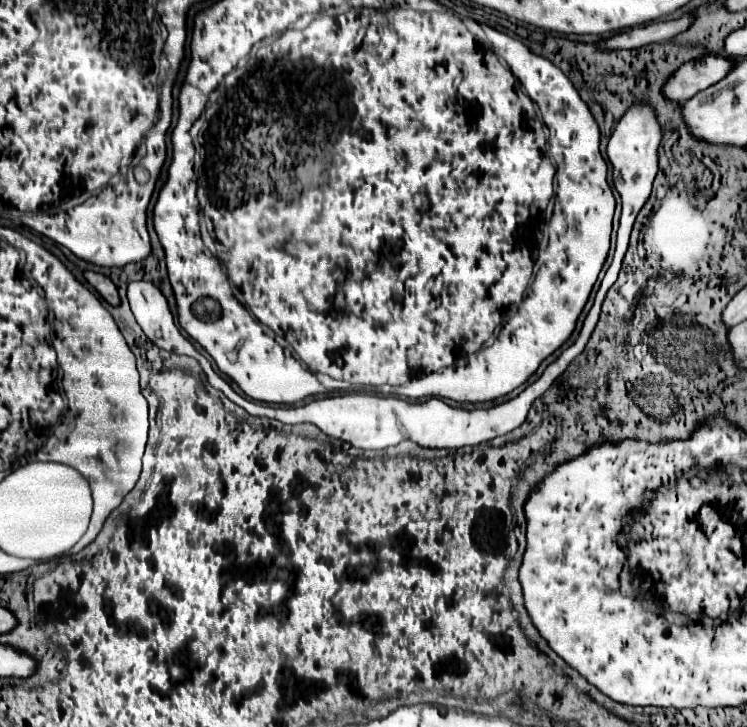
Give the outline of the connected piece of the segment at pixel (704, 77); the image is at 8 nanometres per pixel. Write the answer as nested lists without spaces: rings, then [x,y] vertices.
[[[701,56],[695,60],[689,60],[679,66],[675,74],[669,76],[669,80],[663,84],[661,94],[663,98],[683,104],[689,98],[693,98],[697,92],[709,88],[711,84],[725,78],[731,70],[731,62],[725,56]]]

